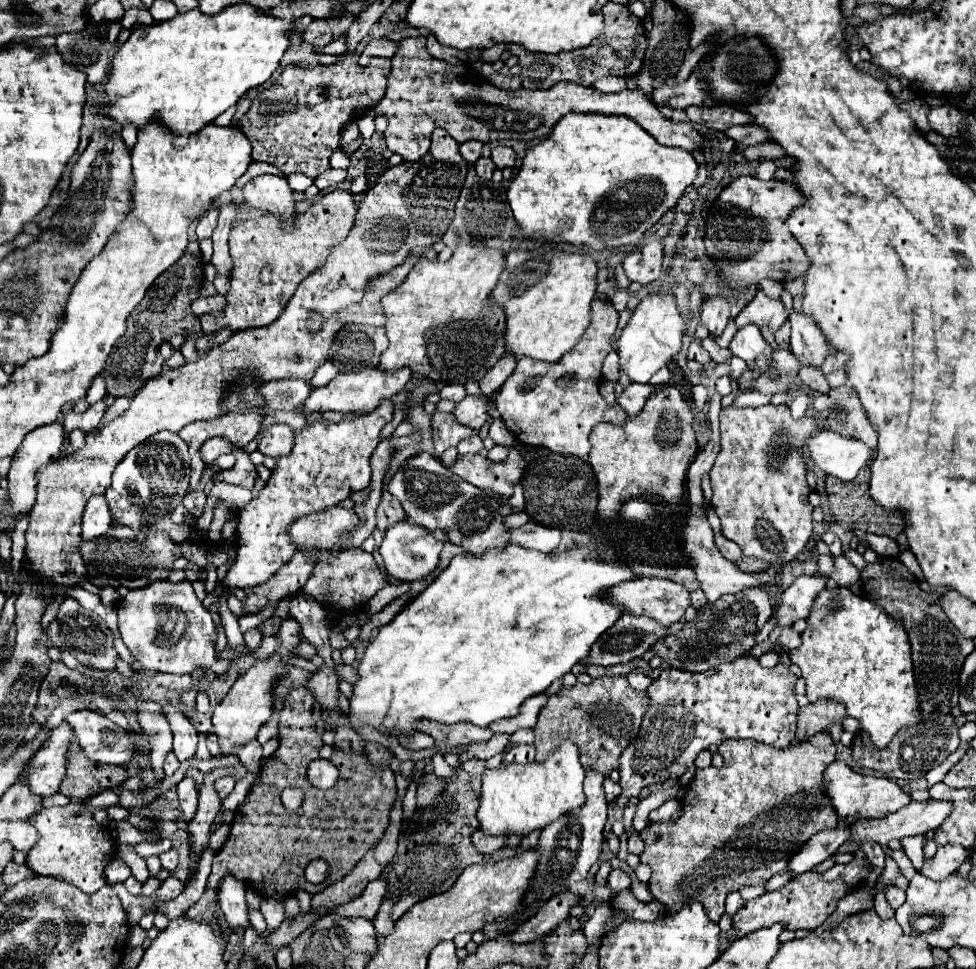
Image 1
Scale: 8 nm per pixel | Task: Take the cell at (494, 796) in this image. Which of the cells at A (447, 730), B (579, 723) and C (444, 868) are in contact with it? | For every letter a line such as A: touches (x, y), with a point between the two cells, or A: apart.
A: apart
B: touches (558, 742)
C: touches (476, 812)

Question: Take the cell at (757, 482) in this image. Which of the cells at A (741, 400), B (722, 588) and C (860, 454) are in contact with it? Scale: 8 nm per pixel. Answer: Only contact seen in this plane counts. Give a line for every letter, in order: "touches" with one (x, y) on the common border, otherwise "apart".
A: touches (751, 407)
B: touches (720, 441)
C: touches (807, 439)

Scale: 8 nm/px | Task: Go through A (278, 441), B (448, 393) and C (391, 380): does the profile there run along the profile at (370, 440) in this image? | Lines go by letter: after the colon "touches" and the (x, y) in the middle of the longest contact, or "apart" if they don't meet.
A: touches (291, 448)
B: apart
C: touches (377, 404)

